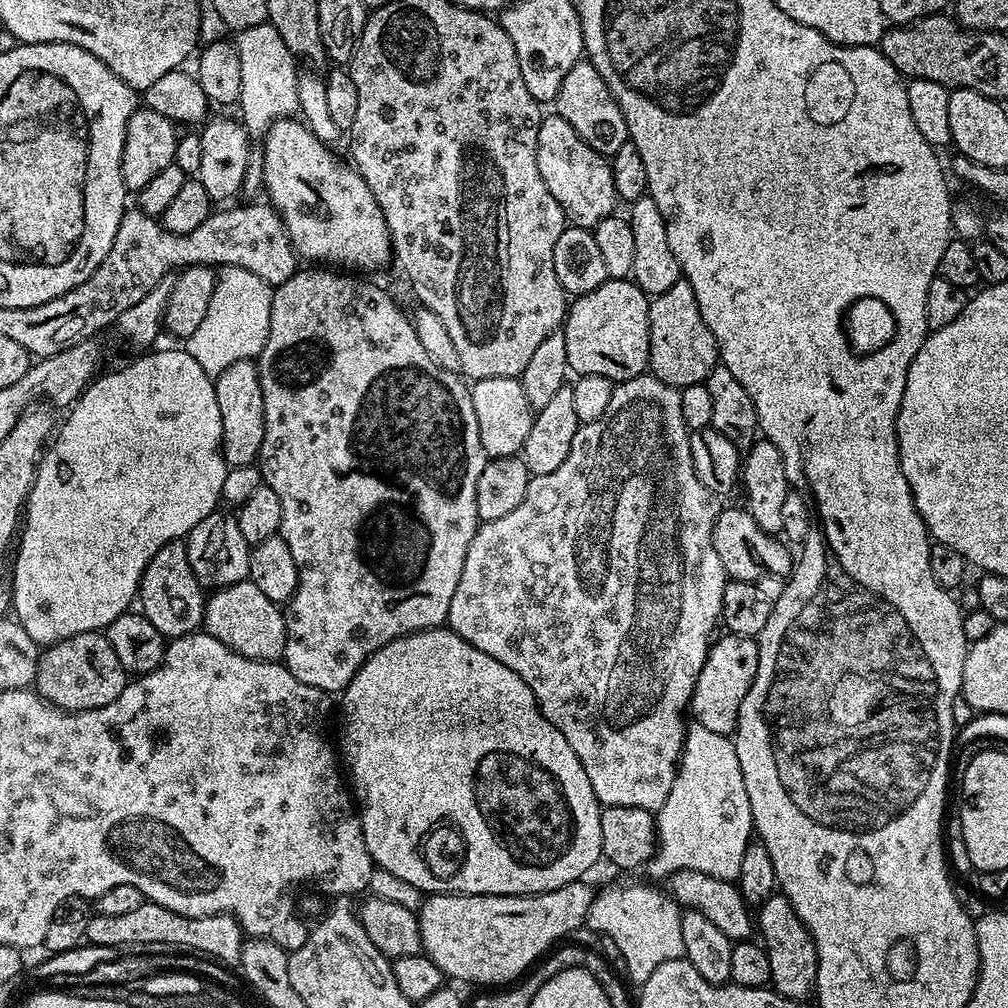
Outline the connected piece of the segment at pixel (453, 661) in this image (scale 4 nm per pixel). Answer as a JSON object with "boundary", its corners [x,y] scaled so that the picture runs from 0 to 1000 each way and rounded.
{"boundary":[[[438,621],[438,622],[436,622],[436,623],[423,623],[423,624],[421,624],[421,626],[419,626],[419,627],[408,627],[408,628],[407,628],[407,629],[406,629],[406,631],[400,631],[400,632],[399,632],[399,633],[395,633],[395,634],[394,634],[394,635],[388,635],[388,637],[386,637],[386,638],[385,638],[385,639],[384,639],[384,640],[383,640],[383,641],[379,641],[379,642],[378,642],[378,643],[376,643],[376,645],[374,645],[374,647],[373,647],[373,648],[371,648],[371,649],[370,649],[370,650],[369,650],[369,651],[368,651],[368,653],[366,653],[366,654],[365,654],[365,656],[364,656],[364,657],[362,657],[362,659],[360,659],[360,660],[359,660],[359,661],[358,661],[358,663],[357,663],[357,664],[356,664],[356,665],[355,665],[355,669],[351,669],[351,673],[350,673],[350,674],[349,674],[349,679],[350,679],[350,680],[353,680],[353,681],[349,681],[349,682],[346,682],[346,683],[345,683],[345,684],[344,684],[344,687],[343,687],[343,689],[342,689],[342,690],[341,690],[341,691],[340,691],[340,693],[341,693],[341,692],[342,692],[342,694],[341,694],[341,746],[340,746],[340,742],[339,742],[339,758],[340,758],[340,761],[341,761],[341,762],[342,762],[342,763],[343,763],[343,766],[344,766],[344,769],[345,769],[345,770],[346,770],[346,771],[347,771],[347,778],[348,778],[348,781],[349,781],[349,782],[350,782],[350,783],[351,783],[351,790],[352,790],[352,793],[353,793],[353,794],[354,794],[354,795],[355,795],[355,805],[356,805],[356,808],[357,808],[357,818],[358,818],[358,819],[359,819],[359,827],[360,827],[360,828],[361,828],[361,830],[362,830],[362,831],[363,831],[363,839],[364,839],[364,840],[365,840],[365,842],[366,842],[366,843],[367,843],[367,847],[368,847],[368,848],[369,848],[369,855],[370,855],[370,858],[372,858],[372,860],[375,860],[375,861],[382,861],[382,862],[383,862],[383,863],[387,863],[387,867],[395,867],[395,871],[400,871],[400,872],[401,872],[401,873],[402,873],[402,875],[407,875],[407,879],[411,879],[411,880],[412,880],[412,881],[416,881],[416,882],[417,882],[417,884],[418,884],[418,886],[421,886],[421,887],[436,887],[436,886],[438,886],[438,885],[455,885],[455,886],[456,886],[456,888],[458,888],[458,889],[530,889],[530,888],[532,888],[532,886],[533,886],[533,885],[549,885],[549,884],[550,884],[550,883],[554,883],[554,882],[555,882],[555,881],[557,881],[557,880],[558,880],[558,879],[562,879],[562,878],[563,878],[563,877],[564,877],[564,876],[565,876],[565,875],[569,875],[569,874],[570,874],[570,873],[578,873],[578,872],[580,872],[580,870],[582,870],[582,869],[583,869],[583,868],[584,868],[584,867],[583,867],[583,866],[582,866],[582,865],[583,865],[583,864],[585,864],[585,863],[586,863],[586,861],[587,861],[587,860],[589,860],[589,859],[590,859],[590,857],[591,857],[591,856],[593,856],[593,855],[594,855],[594,856],[596,856],[596,853],[597,853],[597,812],[596,812],[596,811],[595,811],[595,807],[596,807],[596,805],[597,805],[597,799],[596,799],[596,797],[595,797],[595,794],[594,794],[594,793],[593,793],[593,792],[592,792],[592,790],[591,790],[591,789],[590,789],[590,788],[589,788],[589,780],[585,780],[585,772],[581,772],[581,764],[577,764],[577,756],[573,756],[573,748],[569,748],[569,744],[565,744],[565,736],[562,736],[562,732],[558,732],[558,724],[554,724],[554,723],[553,723],[553,722],[551,722],[551,720],[549,720],[549,718],[548,718],[548,717],[547,717],[547,716],[546,716],[546,715],[544,715],[544,713],[543,713],[543,712],[542,712],[542,711],[540,711],[540,709],[539,709],[539,708],[538,708],[538,704],[537,704],[537,703],[536,703],[536,700],[535,700],[535,698],[533,698],[533,696],[532,696],[532,693],[531,693],[531,692],[530,692],[530,688],[529,688],[529,688],[528,688],[528,686],[527,686],[527,685],[526,685],[526,681],[522,681],[522,677],[518,677],[518,673],[514,673],[514,669],[510,669],[510,665],[506,665],[506,661],[498,661],[498,657],[494,657],[494,653],[486,653],[486,649],[478,649],[478,645],[474,645],[474,644],[473,644],[473,643],[471,643],[471,642],[470,642],[470,641],[466,641],[466,637],[462,637],[462,636],[461,636],[461,635],[459,635],[459,634],[458,634],[458,632],[456,632],[456,630],[455,630],[455,629],[454,629],[454,628],[453,628],[453,627],[450,627],[450,626],[448,626],[448,624],[447,624],[447,623],[445,623],[445,622],[443,622],[443,621]]]}

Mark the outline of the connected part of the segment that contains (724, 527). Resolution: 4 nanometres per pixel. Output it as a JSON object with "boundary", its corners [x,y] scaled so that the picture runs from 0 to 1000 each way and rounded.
{"boundary":[[[737,503],[722,504],[715,507],[713,514],[706,523],[706,533],[708,534],[708,546],[712,546],[712,554],[716,558],[719,568],[727,575],[745,575],[751,577],[757,571],[774,571],[781,573],[786,570],[788,563],[788,552],[784,547],[783,541],[777,535],[771,534],[767,529],[756,526],[752,518]]]}

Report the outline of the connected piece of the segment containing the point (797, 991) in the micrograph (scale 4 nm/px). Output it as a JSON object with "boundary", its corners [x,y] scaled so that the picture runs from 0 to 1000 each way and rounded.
{"boundary":[[[776,887],[766,890],[752,901],[752,929],[764,950],[765,979],[773,986],[785,992],[801,993],[807,987],[812,966],[812,946],[808,931],[800,923],[796,911],[784,899],[784,895]]]}

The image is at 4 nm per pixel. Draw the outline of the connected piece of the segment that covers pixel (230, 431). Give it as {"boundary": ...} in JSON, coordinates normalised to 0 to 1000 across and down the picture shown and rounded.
{"boundary":[[[254,357],[232,359],[232,363],[224,363],[218,373],[213,374],[214,390],[216,391],[216,407],[220,411],[220,438],[218,446],[222,450],[222,459],[227,464],[248,462],[258,455],[258,443],[262,434],[262,404],[260,403],[260,379]]]}

